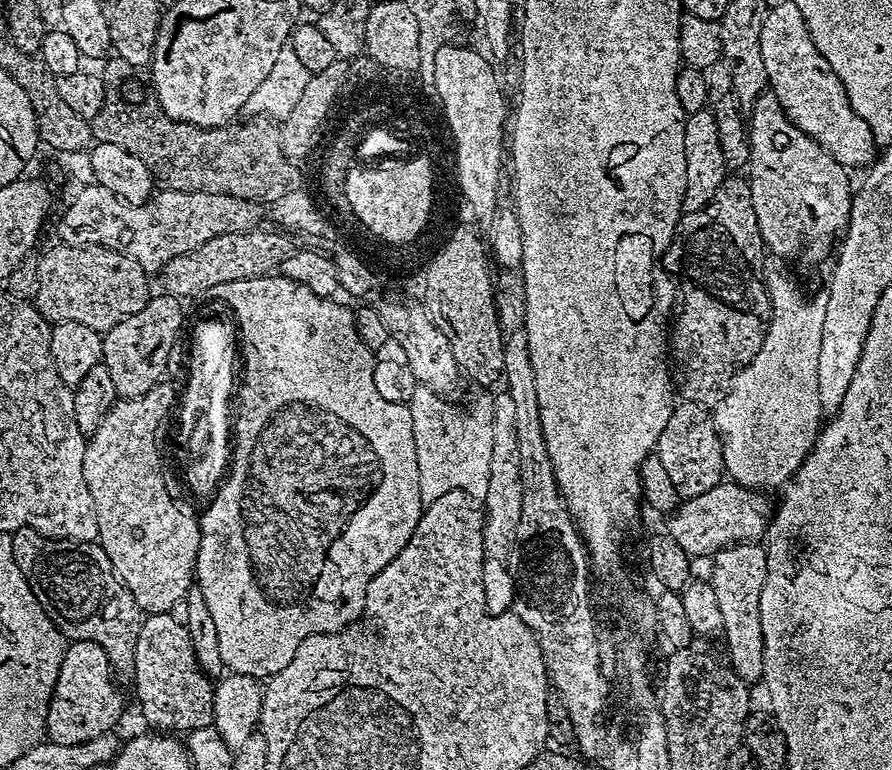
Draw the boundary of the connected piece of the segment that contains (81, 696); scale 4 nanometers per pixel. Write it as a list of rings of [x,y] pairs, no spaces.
[[[85,640],[71,641],[65,647],[52,701],[44,719],[47,739],[53,744],[74,746],[78,742],[88,742],[103,732],[113,731],[120,720],[119,690],[102,646]]]

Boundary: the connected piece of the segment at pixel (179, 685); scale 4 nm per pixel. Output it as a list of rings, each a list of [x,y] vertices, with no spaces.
[[[170,612],[145,615],[138,630],[134,681],[145,722],[168,734],[187,734],[193,728],[209,727],[213,687],[213,681],[204,675],[194,658],[194,646],[184,626]]]

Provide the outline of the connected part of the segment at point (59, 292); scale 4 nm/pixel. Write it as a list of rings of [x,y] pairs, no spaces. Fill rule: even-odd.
[[[56,242],[36,264],[36,297],[38,314],[52,324],[82,322],[90,330],[108,332],[119,320],[137,312],[150,298],[149,273],[132,256],[93,244]]]

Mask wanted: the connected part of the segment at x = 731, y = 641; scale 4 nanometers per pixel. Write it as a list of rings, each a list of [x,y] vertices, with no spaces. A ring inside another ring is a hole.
[[[759,543],[740,544],[717,552],[712,564],[710,583],[718,610],[722,614],[722,641],[728,647],[728,660],[740,680],[764,679],[764,639],[762,638],[762,614],[760,599],[766,582],[767,551]]]

